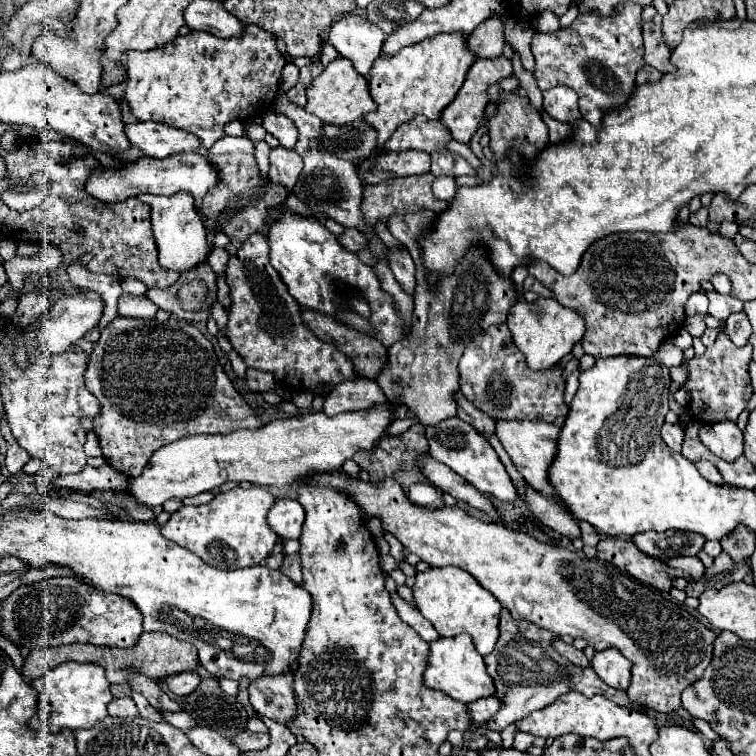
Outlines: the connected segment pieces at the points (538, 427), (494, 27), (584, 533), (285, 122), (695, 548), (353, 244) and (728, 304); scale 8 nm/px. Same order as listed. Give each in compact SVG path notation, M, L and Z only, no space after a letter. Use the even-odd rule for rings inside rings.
M499 420L497 422L497 438L501 440L501 444L503 444L503 448L507 450L507 454L511 456L511 460L513 460L513 464L515 464L515 468L523 474L523 478L527 480L527 484L529 486L533 486L541 496L547 496L547 498L553 498L555 502L559 502L559 506L567 512L567 514L571 514L569 512L569 508L567 508L567 504L559 498L559 494L557 494L557 490L551 486L551 482L549 482L549 466L553 464L553 456L557 456L557 442L559 442L559 432L561 432L561 428L559 426L555 426L555 424L545 424L545 422L533 422L533 420Z
M487 18L483 20L467 38L465 38L465 48L469 52L473 52L477 58L493 58L499 56L503 46L505 46L505 38L503 38L503 20L497 18Z
M577 522L577 524L581 528L581 540L583 540L583 544L597 546L597 542L599 542L597 530L593 530L593 526L589 526L589 522Z
M267 112L263 116L263 128L273 134L285 150L293 150L297 142L297 128L293 126L293 122L289 122L289 118L277 112Z
M645 532L645 534L635 534L633 542L641 552L653 558L671 560L677 556L697 556L703 550L705 538L701 538L699 534L685 534L685 532L675 532L675 536Z
M345 228L343 236L341 236L341 244L351 252L359 252L359 250L369 248L369 238L365 232L361 232L357 228Z
M707 292L707 298L709 298L709 314L717 320L725 320L729 318L731 312L743 310L743 302L733 296L721 296L717 292Z

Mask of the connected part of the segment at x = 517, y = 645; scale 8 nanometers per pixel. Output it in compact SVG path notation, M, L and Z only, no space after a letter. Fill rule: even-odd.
M505 608L501 610L499 628L501 628L499 642L497 642L493 654L485 656L485 664L495 682L495 688L497 688L495 694L503 700L503 708L487 722L489 730L501 732L509 724L523 720L531 712L549 706L553 700L557 700L561 694L567 694L567 692L581 692L587 698L601 694L615 704L633 708L633 704L627 698L627 692L613 690L611 686L605 686L605 682L601 682L601 678L595 674L595 670L591 666L579 668L579 666L571 664L567 658L561 658L561 654L557 654L551 648L553 634L549 630L533 626L533 622L513 620ZM543 638L547 638L549 642L543 644Z

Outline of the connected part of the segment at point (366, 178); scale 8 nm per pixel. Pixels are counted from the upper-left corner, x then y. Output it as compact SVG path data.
M401 150L401 152L387 152L373 160L373 168L367 166L369 160L361 164L359 178L365 184L379 184L389 178L401 178L411 174L425 174L431 170L431 156L421 150Z

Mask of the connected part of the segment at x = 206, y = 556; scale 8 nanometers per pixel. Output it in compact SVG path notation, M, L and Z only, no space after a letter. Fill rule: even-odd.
M233 488L219 492L205 506L181 506L161 526L161 532L165 532L165 538L185 546L213 568L237 570L261 564L273 552L273 546L277 542L277 534L267 524L267 512L273 502L275 498L267 488Z

